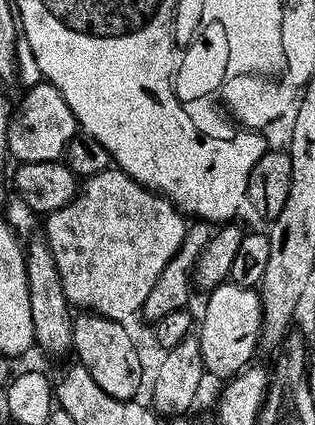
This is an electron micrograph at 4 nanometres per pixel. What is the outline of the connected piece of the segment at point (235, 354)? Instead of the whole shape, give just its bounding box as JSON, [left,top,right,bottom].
[198,282,263,380]

